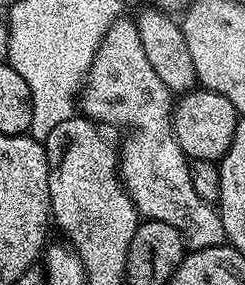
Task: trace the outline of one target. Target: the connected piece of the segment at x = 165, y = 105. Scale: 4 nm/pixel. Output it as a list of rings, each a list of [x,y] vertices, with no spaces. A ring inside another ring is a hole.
[[[135,19],[117,20],[104,36],[84,80],[84,87],[80,89],[79,111],[97,125],[109,124],[112,128],[121,128],[124,131],[124,141],[118,144],[118,175],[128,192],[128,197],[134,202],[136,211],[144,220],[157,220],[166,222],[166,226],[174,226],[174,230],[180,232],[189,249],[219,248],[226,240],[220,213],[213,205],[198,198],[194,190],[190,161],[174,138],[173,107],[173,93],[169,92],[166,86],[162,86],[162,78],[154,74],[154,66],[150,66],[150,61],[146,59],[146,50],[142,50],[142,38],[136,29]]]

